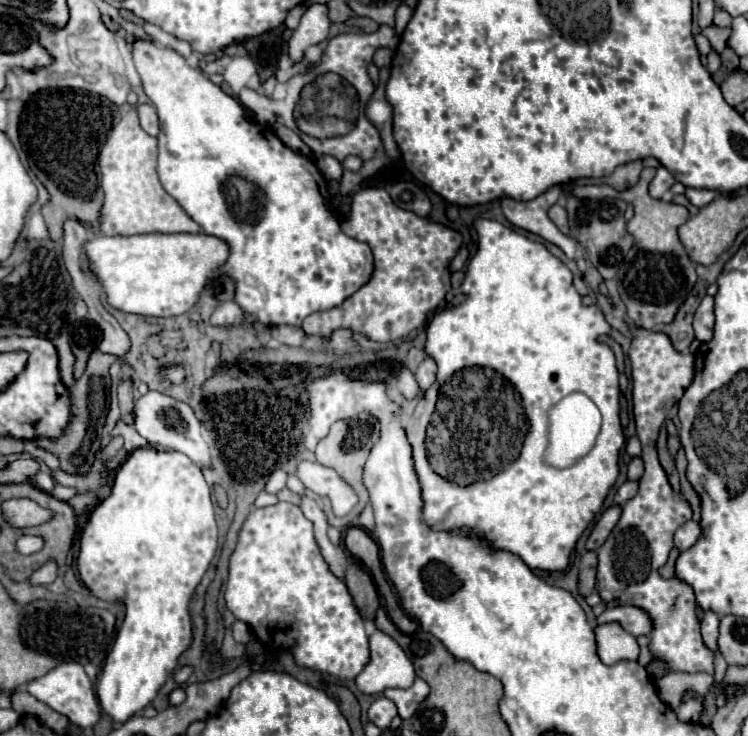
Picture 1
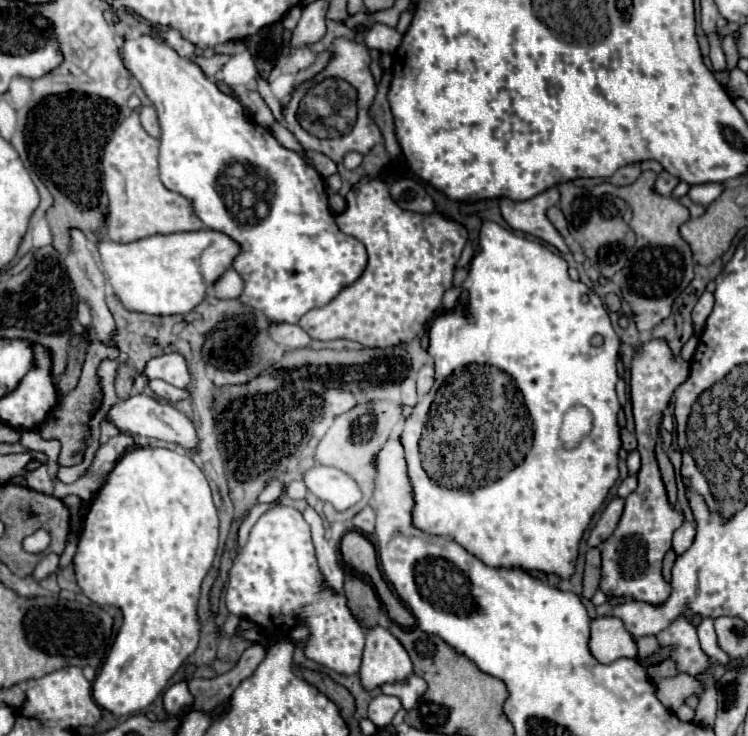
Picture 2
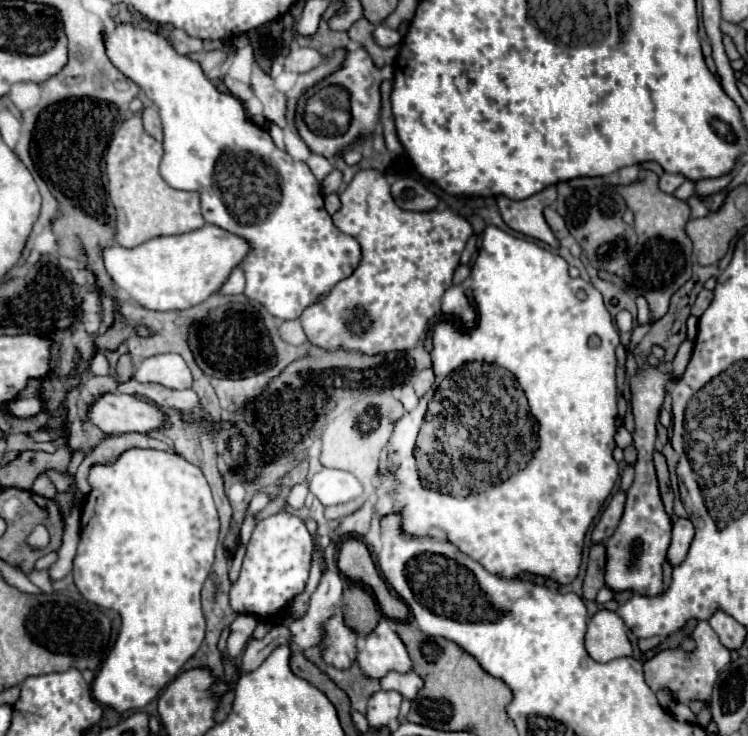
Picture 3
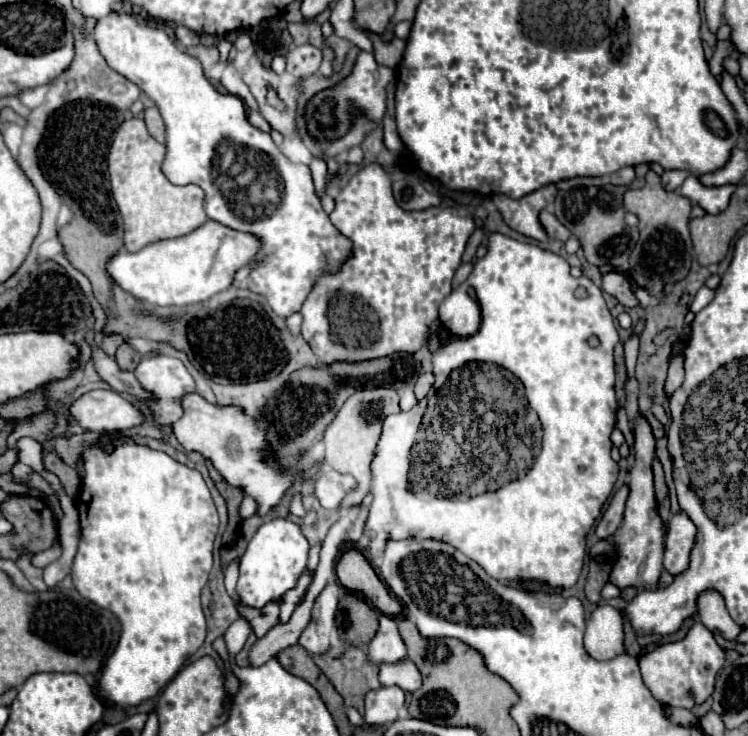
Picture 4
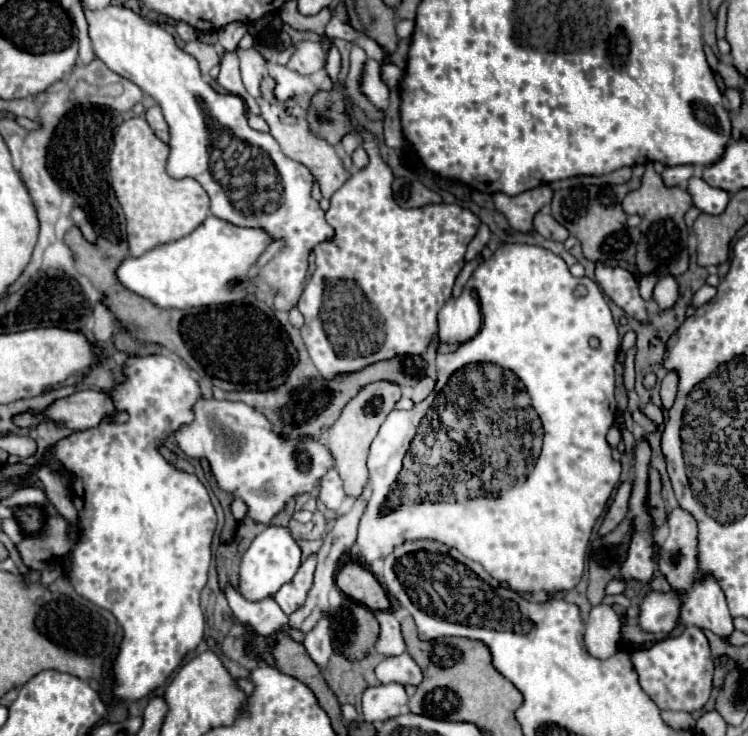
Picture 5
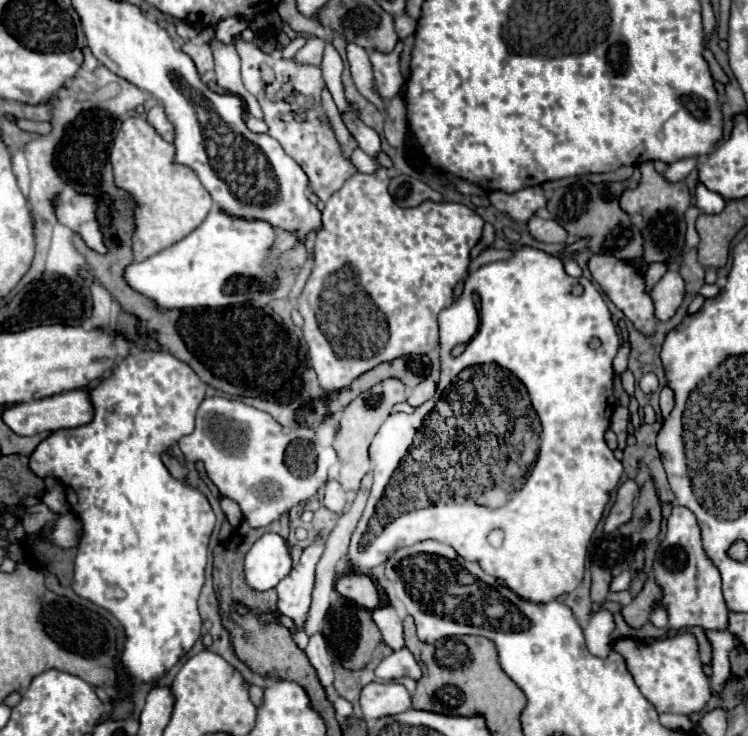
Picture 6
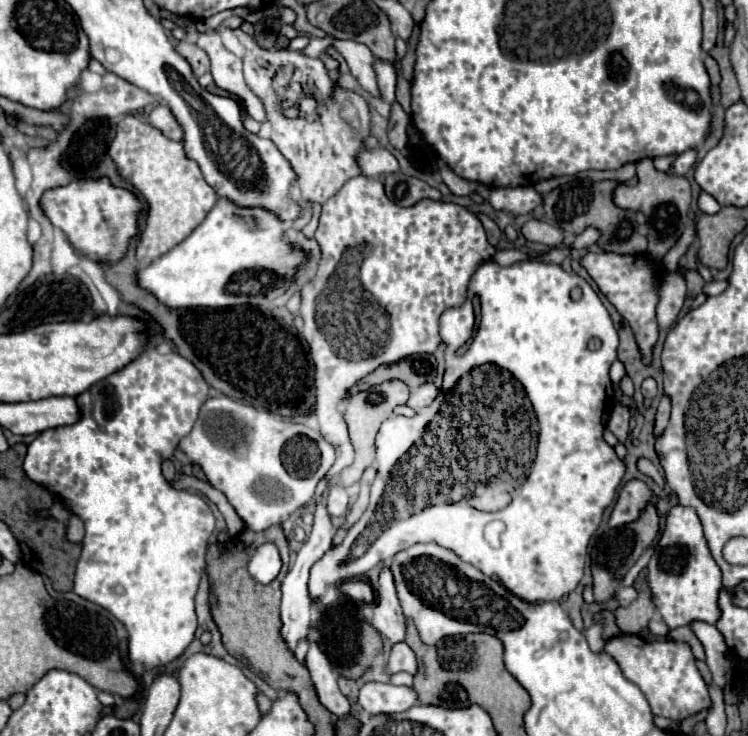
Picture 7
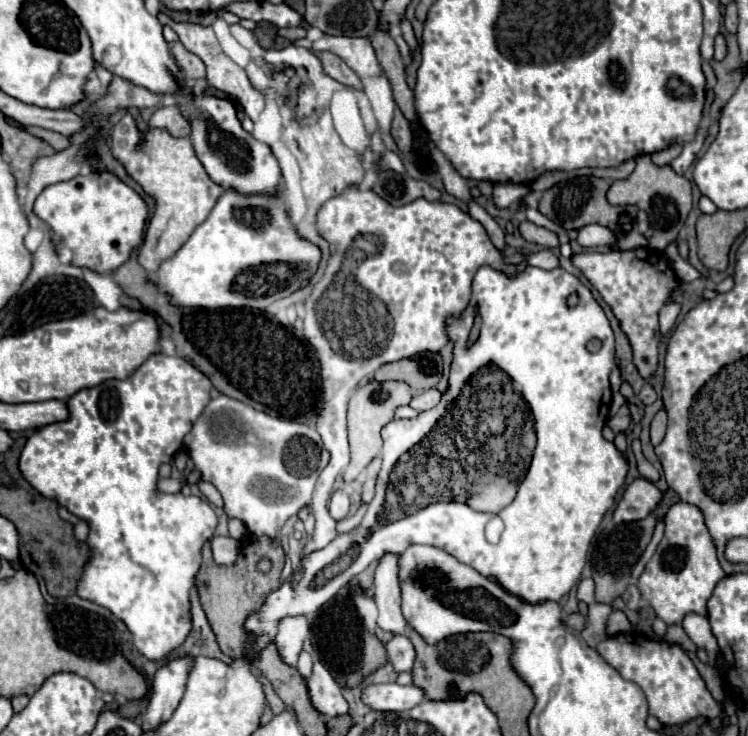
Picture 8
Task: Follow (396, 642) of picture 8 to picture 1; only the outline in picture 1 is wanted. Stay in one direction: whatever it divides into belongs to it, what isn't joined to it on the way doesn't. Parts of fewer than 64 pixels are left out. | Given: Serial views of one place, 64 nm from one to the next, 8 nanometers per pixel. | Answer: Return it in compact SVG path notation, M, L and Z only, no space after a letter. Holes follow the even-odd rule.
M416 678L416 682L410 688L388 688L388 690L384 690L384 696L392 698L392 702L396 702L398 716L402 720L412 718L412 714L416 712L416 708L420 706L420 702L428 694L430 694L430 686L422 678Z

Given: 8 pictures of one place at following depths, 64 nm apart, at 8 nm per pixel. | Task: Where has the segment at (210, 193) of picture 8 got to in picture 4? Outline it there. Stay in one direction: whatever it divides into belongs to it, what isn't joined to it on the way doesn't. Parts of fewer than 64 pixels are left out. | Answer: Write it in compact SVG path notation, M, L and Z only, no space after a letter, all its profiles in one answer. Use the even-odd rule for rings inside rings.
M134 116L126 122L120 124L120 128L116 130L110 154L108 154L108 174L110 174L110 190L112 190L112 198L118 204L118 210L122 214L122 222L124 222L124 246L128 252L138 252L140 248L144 248L146 244L152 244L156 240L166 240L166 238L178 238L184 234L190 234L192 230L200 228L208 216L204 212L204 192L198 186L174 186L172 182L168 182L168 178L162 174L160 166L166 154L166 146L156 142L146 126L142 116Z

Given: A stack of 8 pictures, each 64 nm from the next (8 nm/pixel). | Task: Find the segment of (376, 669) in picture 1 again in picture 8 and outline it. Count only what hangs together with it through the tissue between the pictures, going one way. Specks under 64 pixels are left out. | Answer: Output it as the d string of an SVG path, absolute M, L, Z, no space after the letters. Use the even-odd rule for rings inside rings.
M386 554L376 568L374 600L378 606L378 626L390 634L406 634L406 620L400 612L398 556Z

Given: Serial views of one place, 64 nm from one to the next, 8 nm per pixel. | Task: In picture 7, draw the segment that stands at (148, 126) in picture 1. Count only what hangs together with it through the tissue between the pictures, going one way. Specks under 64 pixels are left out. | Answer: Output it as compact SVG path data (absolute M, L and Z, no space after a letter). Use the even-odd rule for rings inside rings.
M154 106L154 110L148 116L148 122L158 128L168 140L180 140L182 138L182 128L176 122L176 118L172 116L172 112L166 106Z

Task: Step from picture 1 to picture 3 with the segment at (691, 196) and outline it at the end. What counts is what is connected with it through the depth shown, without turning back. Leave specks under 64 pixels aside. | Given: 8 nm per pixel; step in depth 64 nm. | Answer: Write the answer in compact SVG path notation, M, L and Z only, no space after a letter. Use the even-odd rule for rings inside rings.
M720 176L720 178L710 178L710 180L700 180L700 182L696 182L696 196L700 200L704 200L708 196L714 196L714 194L726 190L728 184L730 184L730 180L732 180L732 176Z

